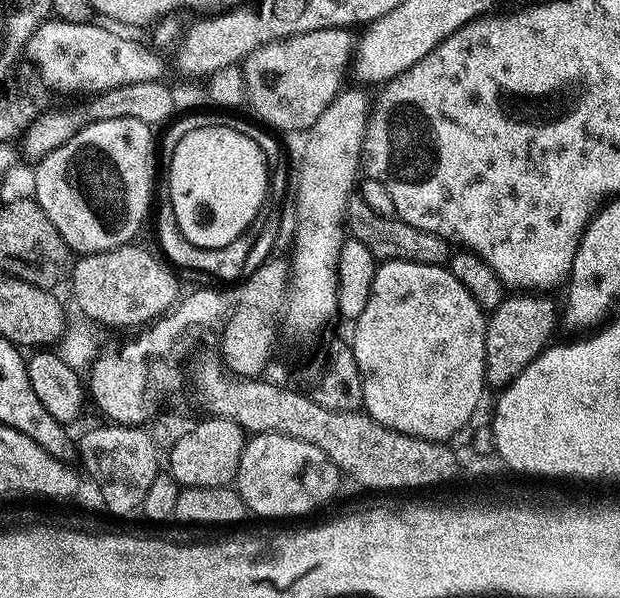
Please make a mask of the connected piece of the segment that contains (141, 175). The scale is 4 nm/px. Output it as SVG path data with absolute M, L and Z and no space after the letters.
M104 119L92 123L88 127L84 127L76 135L72 135L72 139L68 139L68 143L64 143L60 147L56 147L56 151L52 151L43 157L41 161L33 166L34 168L34 193L33 200L38 202L38 206L44 211L44 215L48 215L48 219L52 219L52 227L56 227L56 231L60 231L60 235L64 239L64 243L75 254L85 255L87 253L103 253L109 249L115 249L121 245L129 245L135 240L134 237L138 233L138 228L146 221L146 212L151 212L152 197L150 201L150 192L154 189L154 137L151 126L140 123L140 119Z

